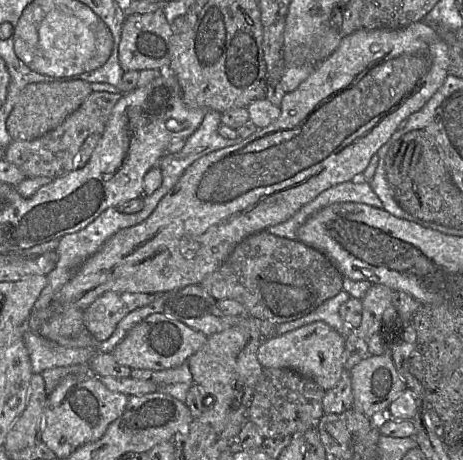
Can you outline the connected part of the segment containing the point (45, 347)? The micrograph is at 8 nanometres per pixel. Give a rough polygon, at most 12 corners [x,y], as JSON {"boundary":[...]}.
{"boundary":[[27,330],[32,372],[88,364],[96,349],[67,348]]}

